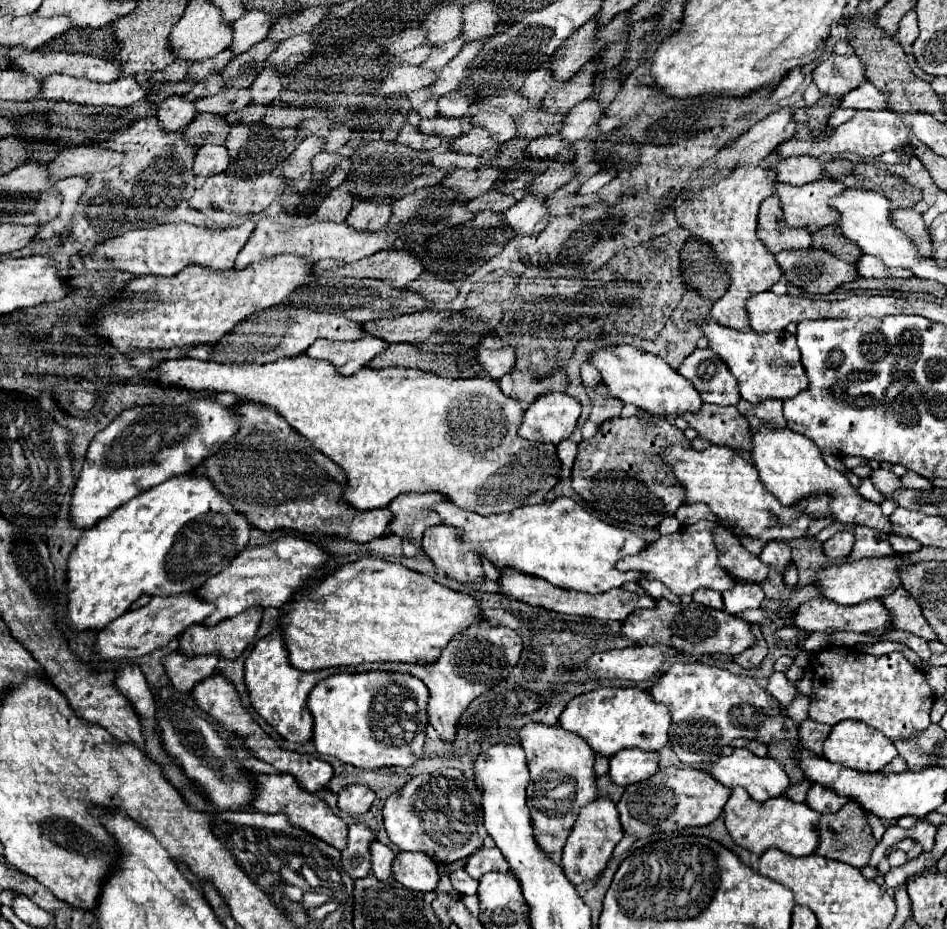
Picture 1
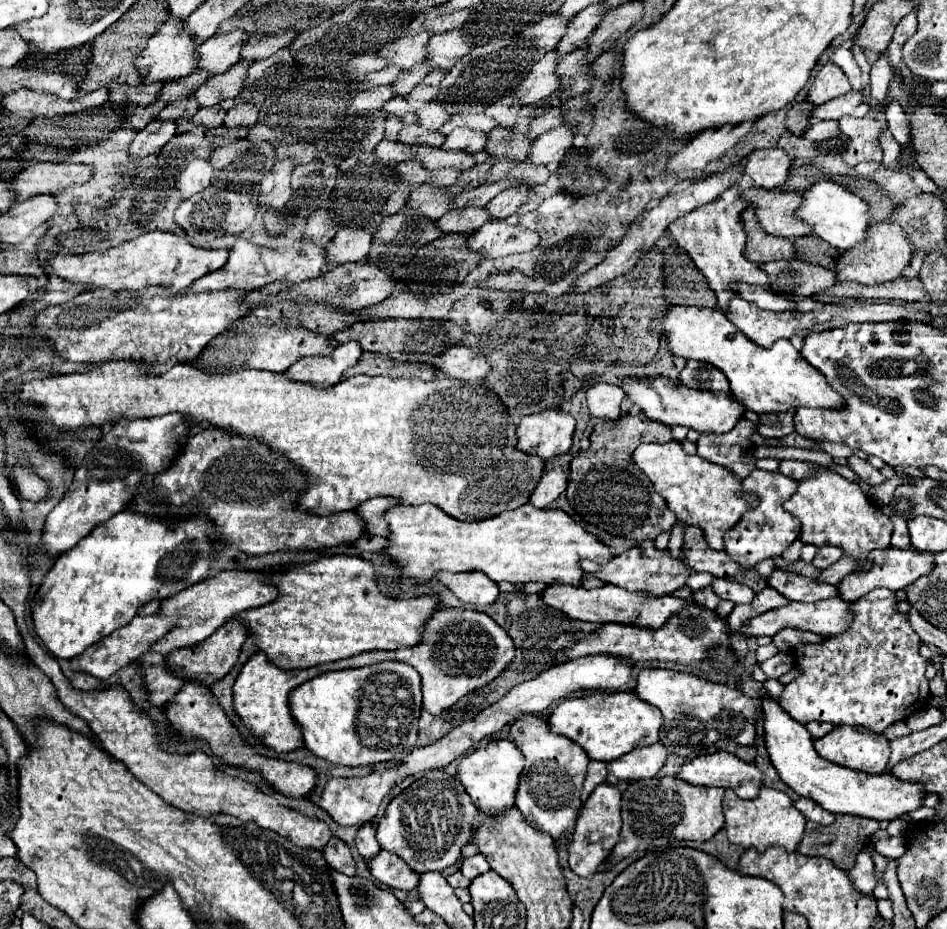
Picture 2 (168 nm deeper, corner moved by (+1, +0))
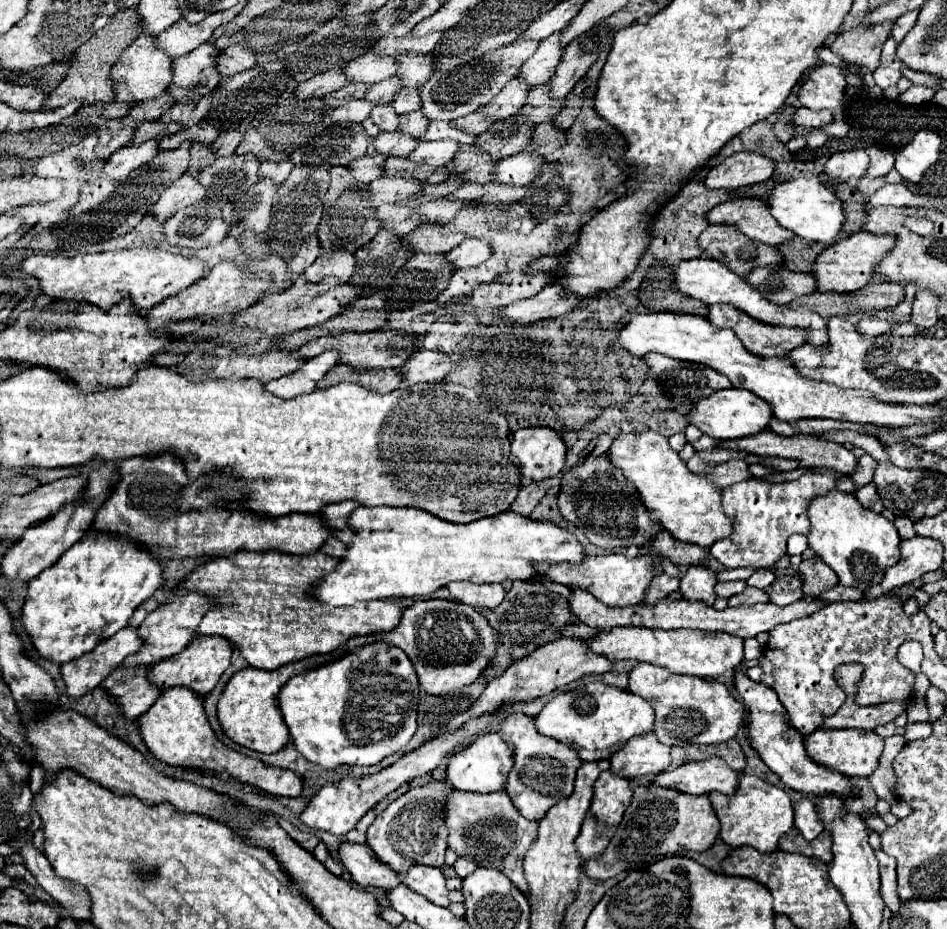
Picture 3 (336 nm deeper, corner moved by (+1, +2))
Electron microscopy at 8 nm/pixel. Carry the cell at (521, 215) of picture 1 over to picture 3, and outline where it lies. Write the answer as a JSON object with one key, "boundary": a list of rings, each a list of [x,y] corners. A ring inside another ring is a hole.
{"boundary":[[[466,238],[464,242],[460,242],[454,250],[450,250],[446,254],[446,260],[456,268],[470,268],[470,266],[478,266],[482,262],[486,262],[490,258],[490,248],[488,244],[484,244],[478,238]]]}

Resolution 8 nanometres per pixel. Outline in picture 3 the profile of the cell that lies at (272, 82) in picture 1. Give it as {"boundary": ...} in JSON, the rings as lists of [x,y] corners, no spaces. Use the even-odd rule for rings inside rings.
{"boundary":[[[236,130],[222,132],[218,136],[218,140],[212,144],[212,150],[216,156],[230,156],[236,150],[236,146],[240,144],[240,140],[242,140],[242,134]]]}

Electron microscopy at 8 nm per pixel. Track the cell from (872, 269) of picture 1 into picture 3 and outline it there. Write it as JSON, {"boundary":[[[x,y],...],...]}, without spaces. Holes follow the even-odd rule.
{"boundary":[[[856,232],[830,248],[826,248],[814,262],[812,276],[816,278],[816,290],[818,292],[840,292],[848,294],[854,290],[860,290],[866,286],[874,274],[874,266],[884,258],[888,250],[894,248],[894,240],[888,236],[876,236],[868,232]]]}

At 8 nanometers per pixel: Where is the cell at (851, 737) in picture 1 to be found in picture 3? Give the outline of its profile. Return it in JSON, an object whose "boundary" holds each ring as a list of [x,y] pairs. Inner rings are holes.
{"boundary":[[[820,728],[810,736],[804,736],[804,748],[806,754],[820,766],[828,766],[844,776],[870,776],[878,768],[878,760],[882,754],[882,740],[876,732],[870,730]]]}

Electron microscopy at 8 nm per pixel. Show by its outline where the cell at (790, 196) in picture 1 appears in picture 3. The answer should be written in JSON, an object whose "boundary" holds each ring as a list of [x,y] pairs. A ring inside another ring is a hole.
{"boundary":[[[736,198],[714,206],[708,212],[708,224],[736,226],[748,238],[768,246],[780,246],[782,242],[794,238],[790,230],[784,230],[778,222],[774,222],[766,202],[758,198]]]}

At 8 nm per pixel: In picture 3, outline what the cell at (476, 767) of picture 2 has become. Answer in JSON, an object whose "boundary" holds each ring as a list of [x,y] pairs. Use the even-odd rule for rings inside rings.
{"boundary":[[[482,734],[478,736],[470,746],[464,750],[456,752],[450,756],[450,764],[446,768],[446,780],[456,788],[456,790],[468,790],[468,792],[496,792],[504,790],[506,776],[512,768],[512,752],[508,744],[502,742],[500,734]]]}

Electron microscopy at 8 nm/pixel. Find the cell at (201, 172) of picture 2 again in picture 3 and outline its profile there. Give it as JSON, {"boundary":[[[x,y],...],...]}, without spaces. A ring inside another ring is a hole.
{"boundary":[[[184,174],[180,180],[176,180],[172,186],[168,186],[160,194],[158,202],[152,206],[152,214],[160,222],[164,222],[166,218],[170,218],[172,214],[176,214],[178,210],[182,210],[182,208],[186,208],[186,206],[202,200],[204,194],[206,194],[206,190],[204,190],[202,184],[198,184],[196,176]]]}

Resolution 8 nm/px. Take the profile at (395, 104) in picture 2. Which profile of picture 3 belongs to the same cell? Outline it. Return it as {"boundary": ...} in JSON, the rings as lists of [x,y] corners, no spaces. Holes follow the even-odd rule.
{"boundary":[[[390,104],[374,106],[370,112],[370,120],[382,130],[382,132],[394,132],[398,128],[398,114],[392,110]]]}

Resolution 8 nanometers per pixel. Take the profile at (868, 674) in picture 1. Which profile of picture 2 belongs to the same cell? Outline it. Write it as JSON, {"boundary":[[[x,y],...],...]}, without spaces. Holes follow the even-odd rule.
{"boundary":[[[886,588],[870,592],[850,608],[856,616],[844,634],[794,650],[802,674],[786,684],[778,704],[800,724],[816,720],[884,732],[884,728],[906,720],[930,700],[924,676],[926,660],[918,652],[920,638],[910,628],[906,614],[896,610],[894,592]]]}

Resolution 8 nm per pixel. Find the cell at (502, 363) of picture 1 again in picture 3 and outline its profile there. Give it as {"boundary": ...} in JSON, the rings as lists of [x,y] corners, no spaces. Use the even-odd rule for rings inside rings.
{"boundary":[[[420,350],[414,352],[398,370],[404,374],[404,380],[410,386],[418,382],[442,382],[444,376],[452,370],[452,360],[444,352]]]}

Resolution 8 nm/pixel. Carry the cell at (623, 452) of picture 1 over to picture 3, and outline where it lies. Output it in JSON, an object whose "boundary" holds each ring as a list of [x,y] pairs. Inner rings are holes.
{"boundary":[[[588,456],[578,468],[572,468],[562,476],[558,494],[558,508],[564,520],[580,528],[586,538],[600,548],[614,546],[644,546],[656,538],[660,526],[648,518],[648,510],[638,500],[636,488],[622,476],[620,470],[612,468],[606,456]]]}

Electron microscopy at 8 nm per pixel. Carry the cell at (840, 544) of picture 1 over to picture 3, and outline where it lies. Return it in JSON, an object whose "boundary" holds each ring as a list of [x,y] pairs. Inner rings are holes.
{"boundary":[[[816,556],[810,560],[802,560],[802,564],[798,566],[798,576],[804,582],[804,596],[810,598],[818,598],[824,590],[830,590],[838,584],[836,574]]]}

